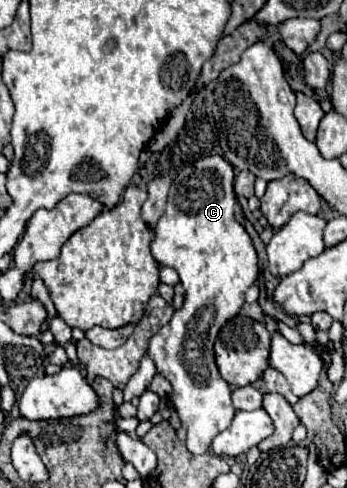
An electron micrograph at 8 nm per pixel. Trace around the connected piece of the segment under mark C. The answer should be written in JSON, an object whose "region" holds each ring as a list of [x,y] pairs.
{"region":[[[206,157],[196,161],[194,165],[184,167],[170,187],[168,205],[156,225],[156,239],[152,241],[154,259],[160,265],[168,265],[178,271],[180,281],[186,287],[186,295],[182,307],[176,309],[172,319],[150,339],[148,355],[156,363],[158,373],[172,383],[170,403],[174,411],[180,415],[182,427],[188,431],[186,447],[192,453],[206,453],[210,449],[212,439],[218,433],[222,433],[226,427],[230,427],[234,419],[236,409],[230,401],[232,389],[220,377],[220,371],[216,367],[214,341],[220,329],[228,323],[228,319],[238,315],[240,307],[244,305],[246,289],[258,277],[258,257],[252,239],[248,237],[246,229],[234,219],[236,197],[234,197],[232,181],[234,181],[234,169],[222,157]]]}

